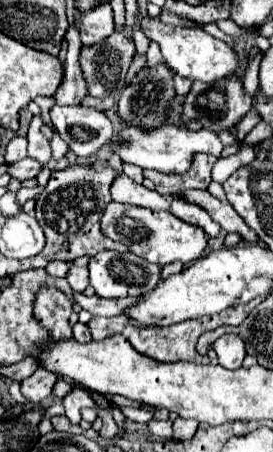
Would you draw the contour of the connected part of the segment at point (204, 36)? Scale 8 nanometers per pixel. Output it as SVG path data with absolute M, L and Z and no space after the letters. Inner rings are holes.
M151 18L149 24L143 28L145 36L149 42L157 42L161 48L161 54L167 62L167 66L185 78L201 80L201 82L217 82L217 78L225 78L229 74L241 74L239 70L239 58L235 50L223 42L213 38L201 28L191 28L191 26L167 26L157 18Z

